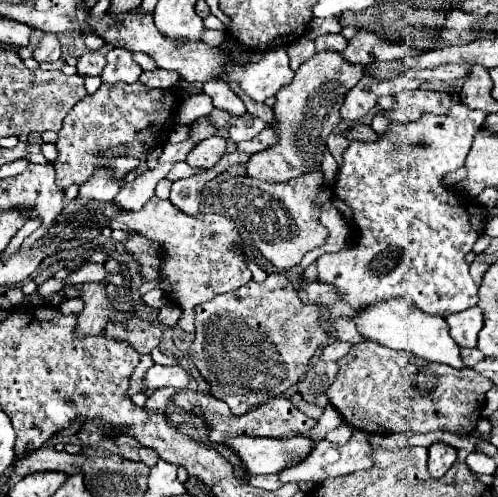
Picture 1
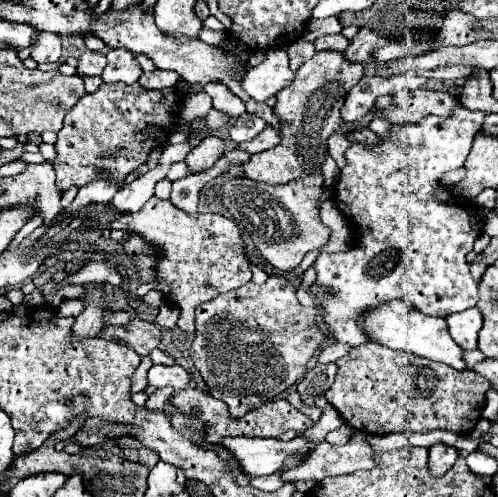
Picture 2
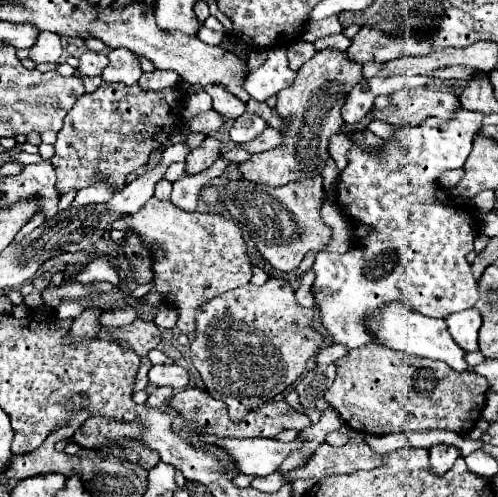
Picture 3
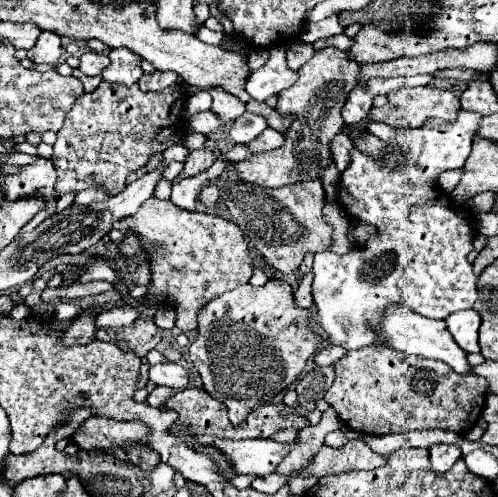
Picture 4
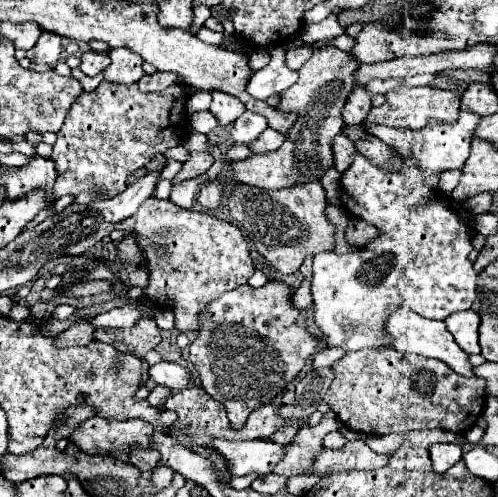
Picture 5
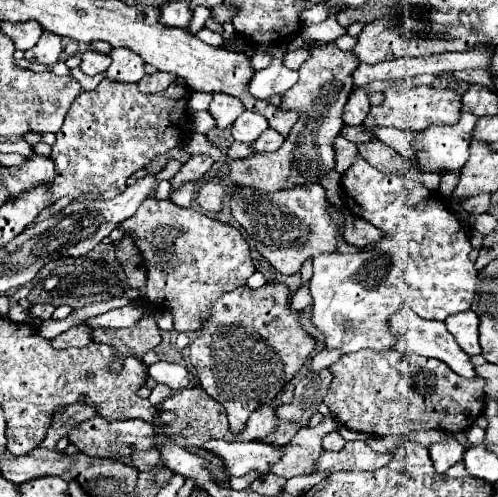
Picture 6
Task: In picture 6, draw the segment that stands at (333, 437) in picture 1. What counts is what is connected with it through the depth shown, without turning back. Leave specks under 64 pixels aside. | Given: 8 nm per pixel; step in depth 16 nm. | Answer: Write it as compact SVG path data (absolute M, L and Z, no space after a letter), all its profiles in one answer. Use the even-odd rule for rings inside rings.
M330 432L324 436L324 442L322 442L322 448L324 450L340 450L344 448L344 438L338 434L338 432Z

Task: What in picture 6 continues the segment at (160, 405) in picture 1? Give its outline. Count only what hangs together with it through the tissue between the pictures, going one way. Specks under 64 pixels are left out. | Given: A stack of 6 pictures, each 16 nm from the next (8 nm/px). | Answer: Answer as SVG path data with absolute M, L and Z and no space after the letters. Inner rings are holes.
M158 384L158 386L152 390L152 394L150 394L148 400L150 400L154 406L160 406L170 394L172 394L172 390L170 390L166 384Z

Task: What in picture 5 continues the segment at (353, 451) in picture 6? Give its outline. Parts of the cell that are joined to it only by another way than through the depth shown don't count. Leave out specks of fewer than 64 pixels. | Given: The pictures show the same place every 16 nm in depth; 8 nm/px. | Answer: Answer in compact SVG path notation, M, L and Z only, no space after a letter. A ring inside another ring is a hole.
M364 440L346 442L340 450L322 448L320 456L316 458L310 474L334 474L334 472L348 472L348 470L376 470L388 464L388 454L376 454L368 448Z

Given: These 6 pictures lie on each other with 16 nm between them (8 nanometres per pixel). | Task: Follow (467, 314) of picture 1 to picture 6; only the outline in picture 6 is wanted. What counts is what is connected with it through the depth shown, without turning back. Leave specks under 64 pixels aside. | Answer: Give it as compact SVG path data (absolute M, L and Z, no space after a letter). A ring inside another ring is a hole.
M468 310L468 312L460 312L456 316L450 316L446 320L446 328L468 356L476 356L482 352L482 348L478 344L478 316L474 312Z

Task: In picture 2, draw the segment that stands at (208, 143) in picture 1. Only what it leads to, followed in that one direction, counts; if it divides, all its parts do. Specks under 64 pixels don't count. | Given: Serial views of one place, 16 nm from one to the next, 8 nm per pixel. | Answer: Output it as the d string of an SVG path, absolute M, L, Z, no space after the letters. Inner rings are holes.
M208 136L202 140L200 146L190 150L190 154L186 158L188 170L190 172L202 172L202 170L210 168L222 154L224 154L224 140Z

